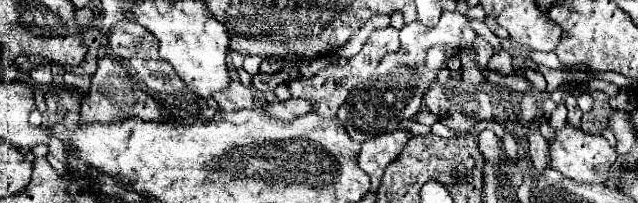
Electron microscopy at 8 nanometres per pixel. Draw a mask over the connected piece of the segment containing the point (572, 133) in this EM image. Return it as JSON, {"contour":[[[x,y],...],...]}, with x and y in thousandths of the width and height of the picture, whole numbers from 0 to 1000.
{"contour":[[[886,611],[886,631],[870,650],[870,680],[861,700],[861,828],[898,877],[904,897],[945,897],[951,877],[955,818],[964,798],[967,749],[945,670],[917,660],[911,631]]]}

